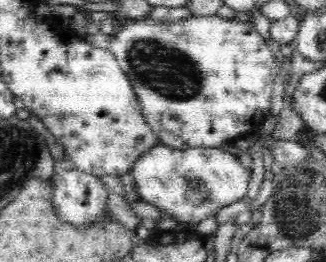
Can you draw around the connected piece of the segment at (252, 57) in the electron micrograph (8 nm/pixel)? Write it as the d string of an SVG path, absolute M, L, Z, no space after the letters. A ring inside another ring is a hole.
M191 16L187 19L180 19L171 22L155 21L144 19L141 21L134 21L132 24L127 24L117 32L117 34L110 38L109 51L115 55L117 63L127 75L127 79L133 85L133 91L141 103L141 112L145 121L157 137L159 142L171 148L193 148L193 147L223 147L229 145L234 139L241 138L246 134L259 131L263 121L271 114L271 94L273 94L272 86L280 72L280 68L275 62L275 56L269 48L267 42L261 37L261 34L255 27L247 22L240 22L238 19L227 19L221 16Z

